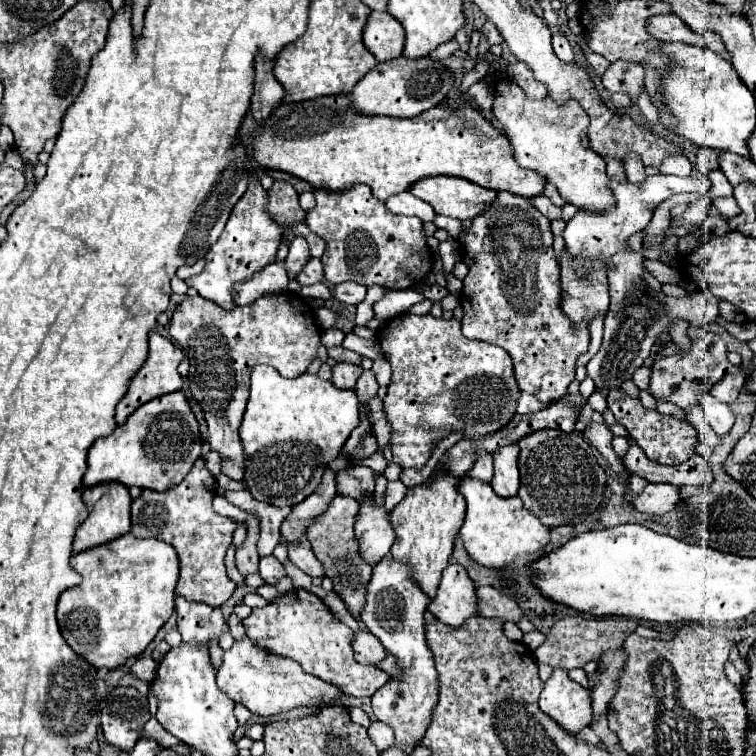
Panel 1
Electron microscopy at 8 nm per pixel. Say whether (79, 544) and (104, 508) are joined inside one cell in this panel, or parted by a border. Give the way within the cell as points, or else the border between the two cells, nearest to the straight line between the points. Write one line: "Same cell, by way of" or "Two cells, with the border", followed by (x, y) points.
Same cell, by way of (95, 530)

